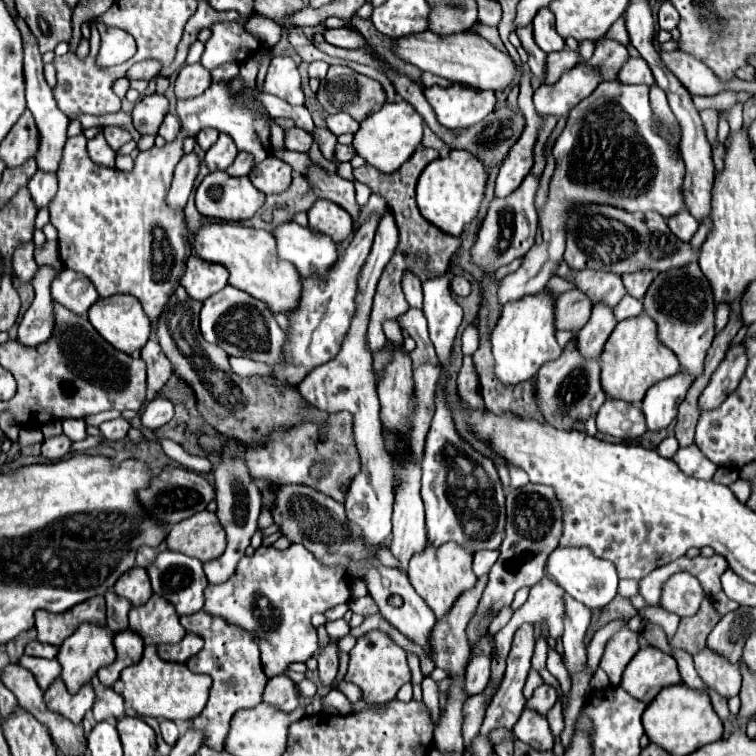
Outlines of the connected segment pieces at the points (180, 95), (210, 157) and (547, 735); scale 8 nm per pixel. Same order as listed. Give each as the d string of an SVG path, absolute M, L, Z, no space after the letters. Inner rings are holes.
M200 64L184 66L176 78L176 98L178 100L196 98L210 84L212 84L212 76L208 70L204 70L204 66L200 66Z
M220 134L218 142L206 152L204 162L206 162L206 166L208 166L210 172L226 170L234 162L236 154L238 154L238 150L236 150L232 138L228 134Z
M532 710L522 712L522 716L516 722L516 726L512 728L512 732L520 742L532 746L534 750L552 750L552 746L554 746L554 736L548 728L546 716L540 716Z

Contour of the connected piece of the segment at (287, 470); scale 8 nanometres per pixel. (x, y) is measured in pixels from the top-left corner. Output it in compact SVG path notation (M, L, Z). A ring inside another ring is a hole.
M348 412L332 414L326 424L310 424L302 422L300 426L282 432L282 434L272 434L266 446L260 448L250 448L246 452L248 458L248 470L254 478L266 478L270 486L262 492L264 504L270 508L274 500L274 488L280 484L306 484L312 486L314 490L320 490L338 502L344 502L346 490L356 476L356 470L360 470L360 460L356 454L354 446L354 436L352 436L352 416ZM320 436L326 436L326 442L320 442ZM324 462L326 464L326 474L322 478L312 478L310 468L312 464Z

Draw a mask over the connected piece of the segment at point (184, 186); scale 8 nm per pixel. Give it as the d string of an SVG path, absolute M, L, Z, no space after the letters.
M190 152L190 154L184 154L182 160L178 162L176 166L176 172L174 172L174 182L172 182L172 188L168 192L168 204L174 206L174 208L184 208L186 206L186 200L194 188L194 180L198 176L198 170L200 170L200 156L196 152Z

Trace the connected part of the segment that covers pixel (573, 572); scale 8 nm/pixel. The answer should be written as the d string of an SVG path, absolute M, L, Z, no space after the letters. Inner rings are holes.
M556 548L552 556L548 556L546 570L572 598L580 600L588 608L604 608L618 592L616 566L612 566L608 560L594 558L594 554L584 548Z

